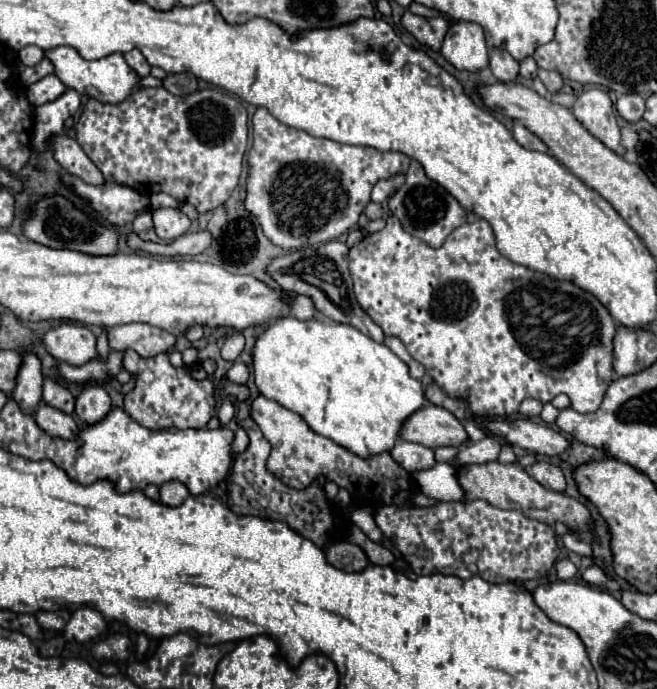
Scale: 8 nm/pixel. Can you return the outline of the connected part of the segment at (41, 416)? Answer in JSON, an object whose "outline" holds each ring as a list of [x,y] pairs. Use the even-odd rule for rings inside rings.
{"outline":[[[46,402],[38,404],[34,418],[50,436],[64,438],[64,440],[72,440],[78,436],[78,426],[76,426],[74,418],[70,414],[64,414],[62,410],[48,406]]]}

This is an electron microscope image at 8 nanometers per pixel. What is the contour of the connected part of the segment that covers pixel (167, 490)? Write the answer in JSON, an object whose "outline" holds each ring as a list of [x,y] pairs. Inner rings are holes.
{"outline":[[[170,480],[170,482],[160,486],[160,502],[162,504],[178,506],[178,504],[184,502],[186,496],[188,496],[188,488],[178,480]]]}

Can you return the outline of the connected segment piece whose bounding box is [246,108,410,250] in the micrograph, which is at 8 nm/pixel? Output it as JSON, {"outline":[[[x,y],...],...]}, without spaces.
{"outline":[[[258,108],[254,118],[254,142],[248,154],[248,196],[246,208],[260,220],[264,234],[280,248],[296,250],[336,240],[348,232],[370,202],[370,192],[378,180],[406,174],[410,158],[400,152],[380,152],[368,146],[346,146],[326,138],[314,138],[302,130],[278,122],[266,108]]]}

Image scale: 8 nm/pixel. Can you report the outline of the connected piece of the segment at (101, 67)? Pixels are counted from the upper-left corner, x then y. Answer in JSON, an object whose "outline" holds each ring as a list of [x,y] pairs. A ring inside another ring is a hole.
{"outline":[[[58,46],[52,50],[46,50],[44,56],[54,64],[56,76],[72,90],[76,90],[78,94],[96,98],[100,102],[110,102],[110,104],[118,104],[122,100],[126,100],[130,96],[130,92],[136,88],[138,84],[138,74],[126,64],[122,54],[110,54],[106,58],[100,60],[86,60],[78,54],[78,50],[74,50],[72,46]]]}

